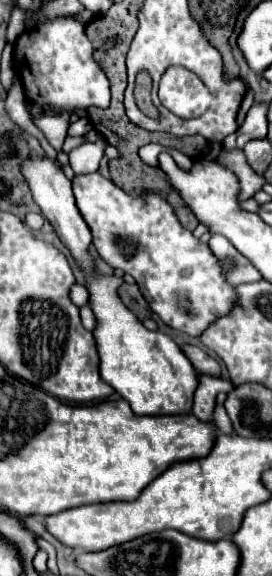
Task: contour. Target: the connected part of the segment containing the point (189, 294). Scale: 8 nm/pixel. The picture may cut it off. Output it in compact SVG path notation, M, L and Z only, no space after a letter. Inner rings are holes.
M98 172L76 176L72 188L76 206L92 230L92 244L100 258L112 268L134 276L142 296L164 324L196 338L212 322L232 312L236 292L226 280L218 258L208 244L200 242L178 222L172 206L158 194L144 192L130 196Z

